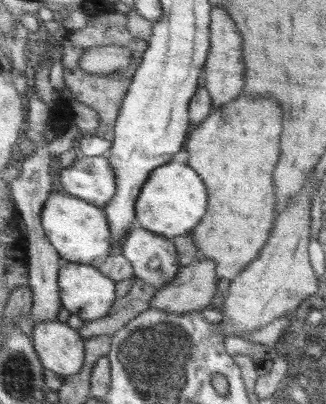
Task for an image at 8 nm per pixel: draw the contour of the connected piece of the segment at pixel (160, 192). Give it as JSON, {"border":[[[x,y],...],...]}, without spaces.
{"border":[[[168,161],[155,168],[142,186],[135,204],[135,218],[147,231],[172,236],[186,235],[200,222],[208,208],[208,195],[201,176],[190,166]]]}

